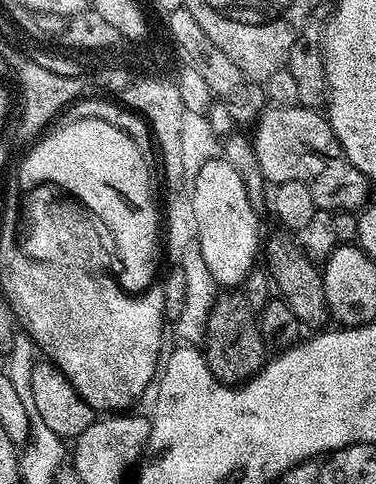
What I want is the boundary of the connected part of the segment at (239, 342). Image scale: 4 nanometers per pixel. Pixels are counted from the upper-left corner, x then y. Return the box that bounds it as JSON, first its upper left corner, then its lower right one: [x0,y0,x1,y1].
[202,291,266,386]

